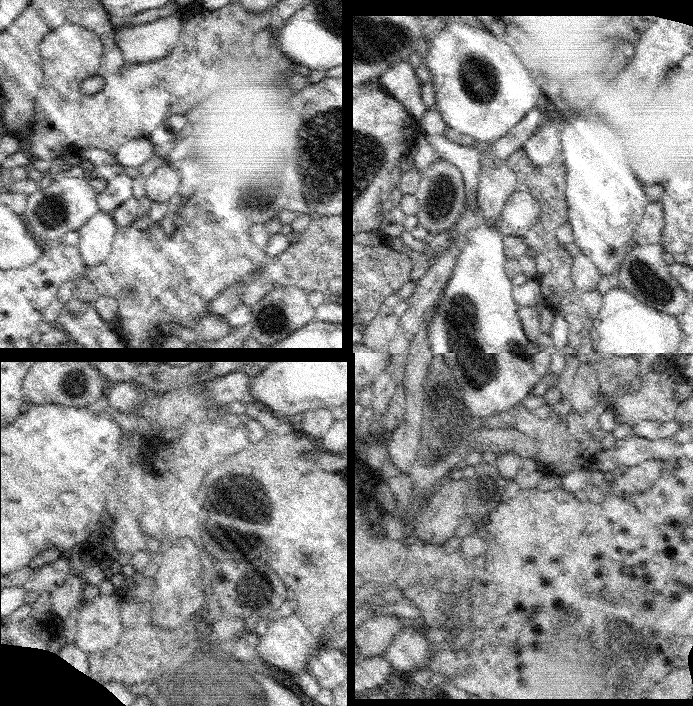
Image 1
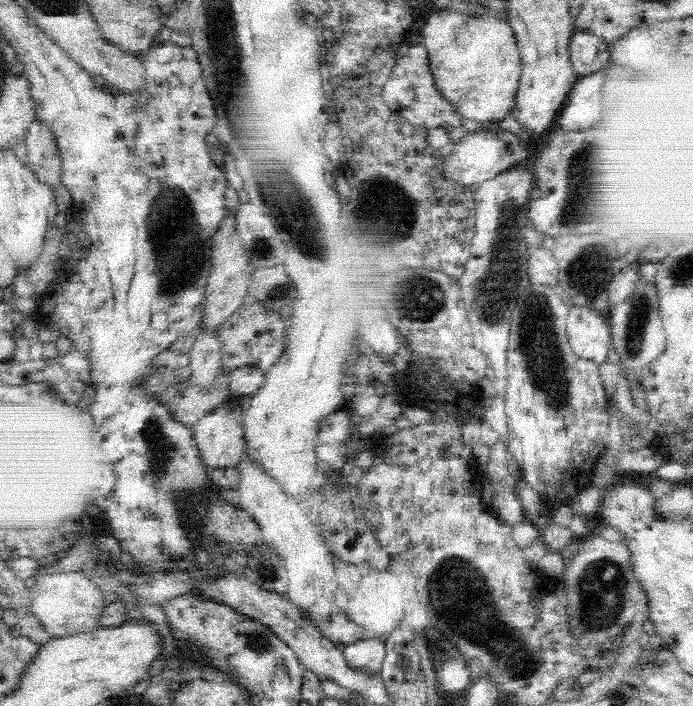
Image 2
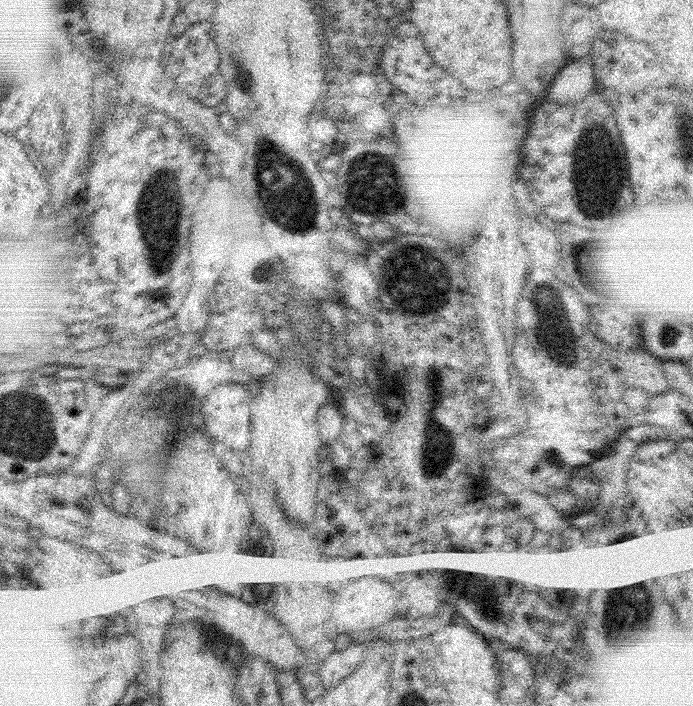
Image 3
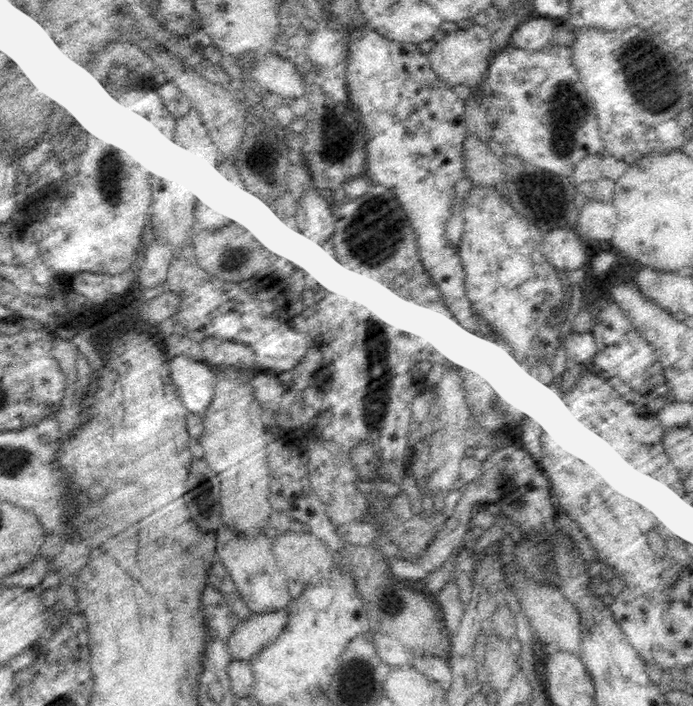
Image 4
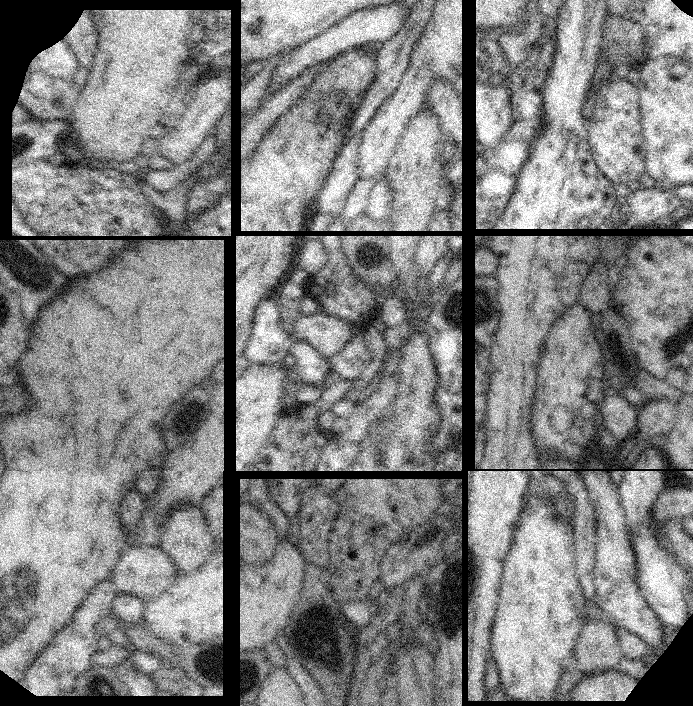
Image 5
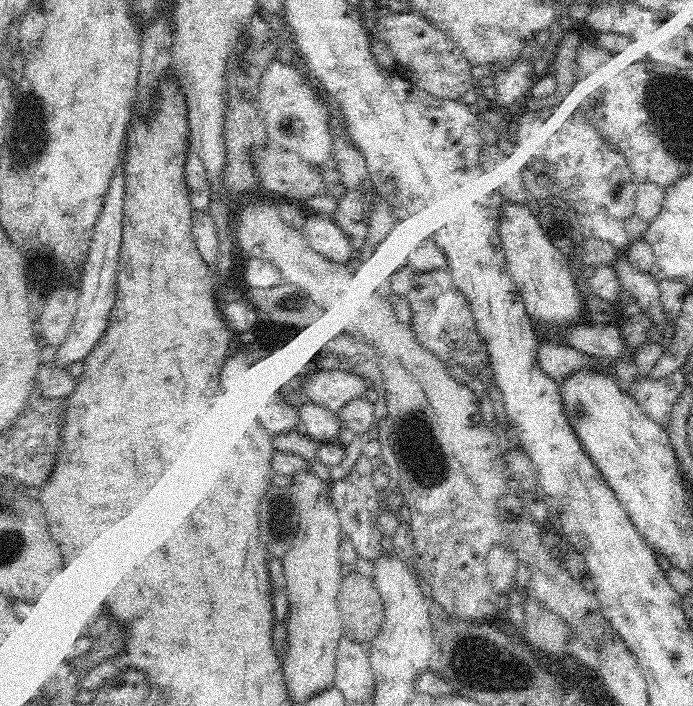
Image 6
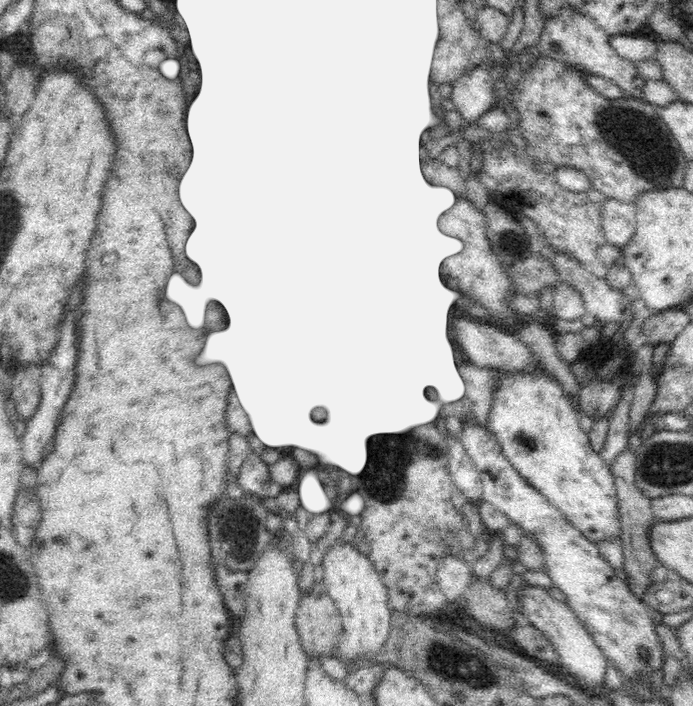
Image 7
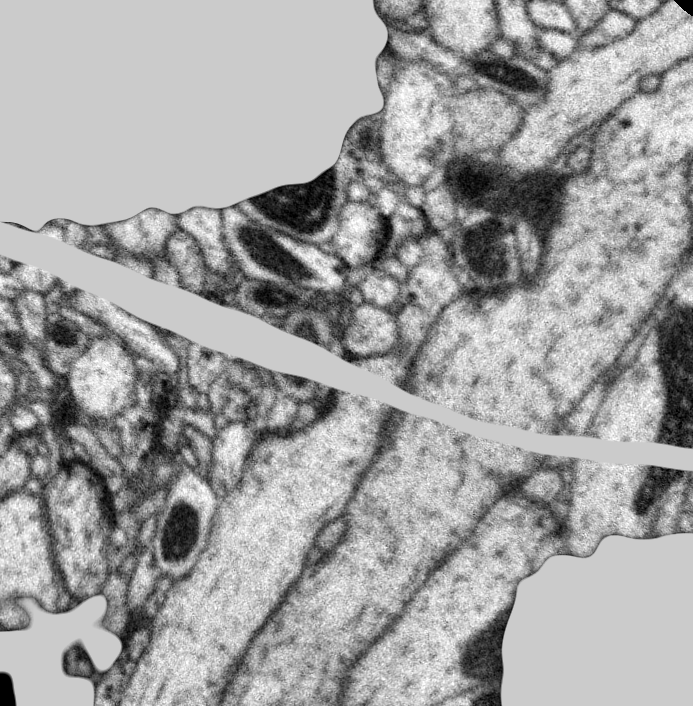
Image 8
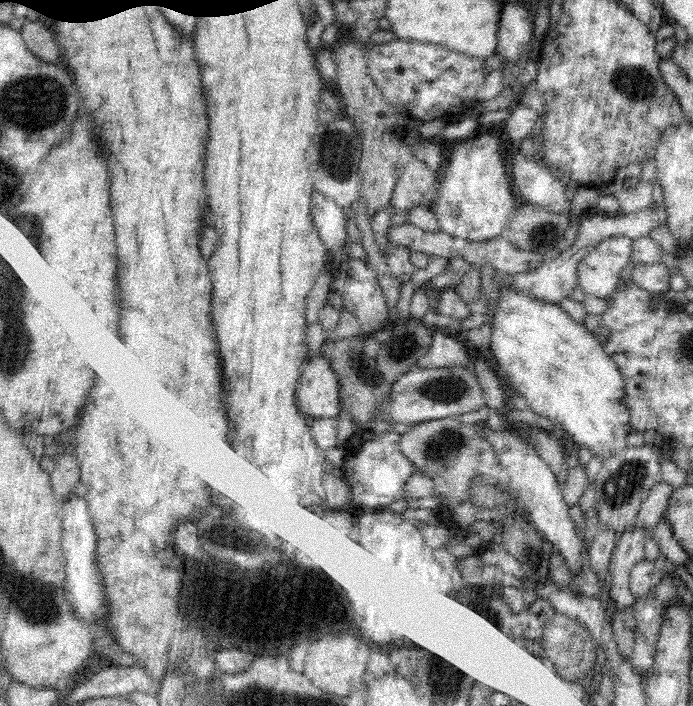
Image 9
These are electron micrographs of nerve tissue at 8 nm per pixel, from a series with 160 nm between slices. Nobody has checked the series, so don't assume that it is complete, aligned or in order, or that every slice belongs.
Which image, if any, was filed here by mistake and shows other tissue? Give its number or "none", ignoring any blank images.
1

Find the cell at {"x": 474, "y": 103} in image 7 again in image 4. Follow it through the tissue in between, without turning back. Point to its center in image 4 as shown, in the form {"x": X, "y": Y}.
{"x": 462, "y": 59}

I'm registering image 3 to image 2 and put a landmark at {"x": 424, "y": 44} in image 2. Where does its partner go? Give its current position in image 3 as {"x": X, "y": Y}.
{"x": 418, "y": 20}

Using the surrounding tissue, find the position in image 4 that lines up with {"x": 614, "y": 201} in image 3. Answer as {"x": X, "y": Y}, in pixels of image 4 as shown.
{"x": 577, "y": 144}

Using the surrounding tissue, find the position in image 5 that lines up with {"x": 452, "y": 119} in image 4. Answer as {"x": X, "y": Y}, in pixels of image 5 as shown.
{"x": 589, "y": 265}

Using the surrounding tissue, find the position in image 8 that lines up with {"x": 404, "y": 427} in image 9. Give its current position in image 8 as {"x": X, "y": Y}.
{"x": 307, "y": 240}

